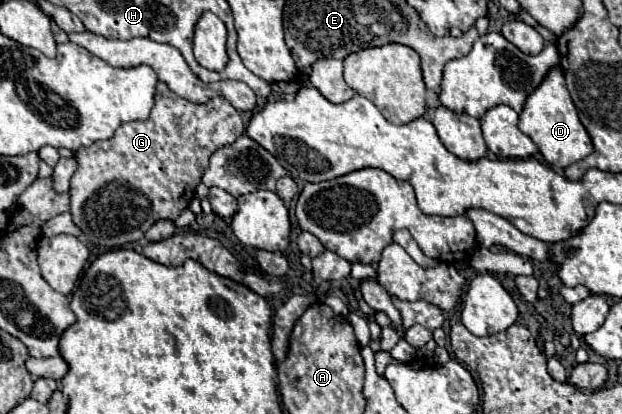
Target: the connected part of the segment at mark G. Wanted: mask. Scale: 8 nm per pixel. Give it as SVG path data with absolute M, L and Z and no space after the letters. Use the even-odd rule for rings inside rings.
M163 82L157 84L155 108L151 118L143 122L121 124L111 140L95 142L89 148L77 152L77 172L71 178L71 216L81 228L83 238L89 244L105 248L121 248L137 242L157 220L175 220L193 200L195 188L201 182L203 172L209 166L209 158L215 150L233 144L245 130L239 112L221 96L215 96L207 104L193 104L173 94Z

